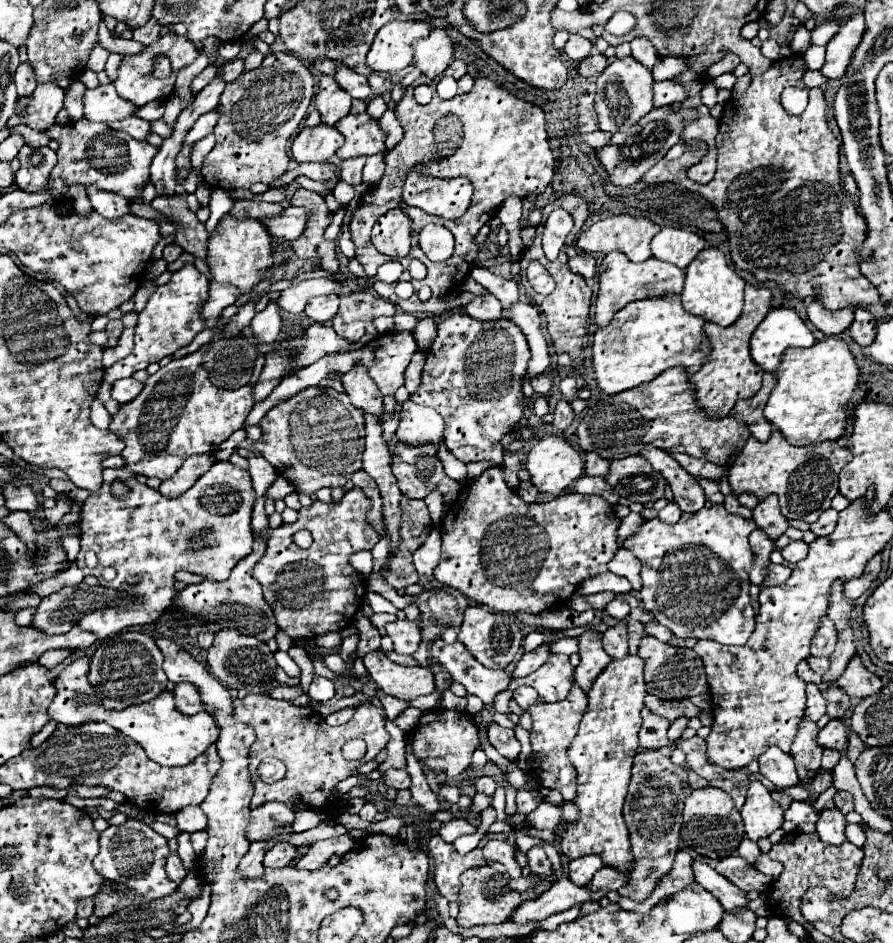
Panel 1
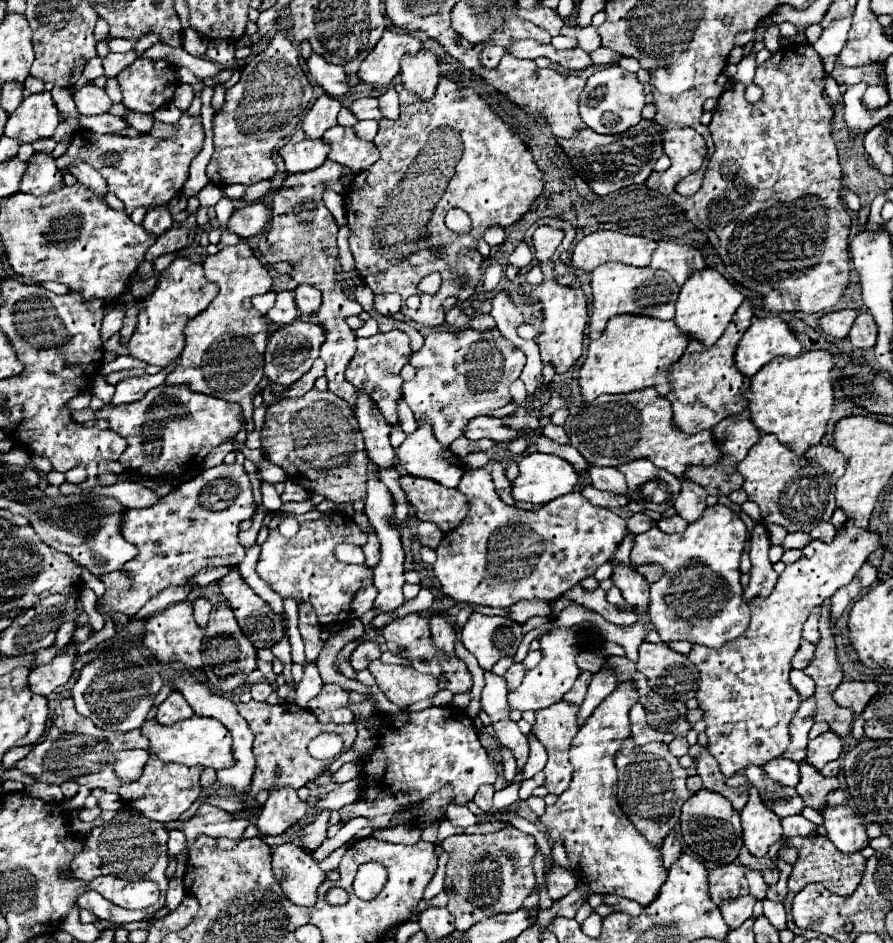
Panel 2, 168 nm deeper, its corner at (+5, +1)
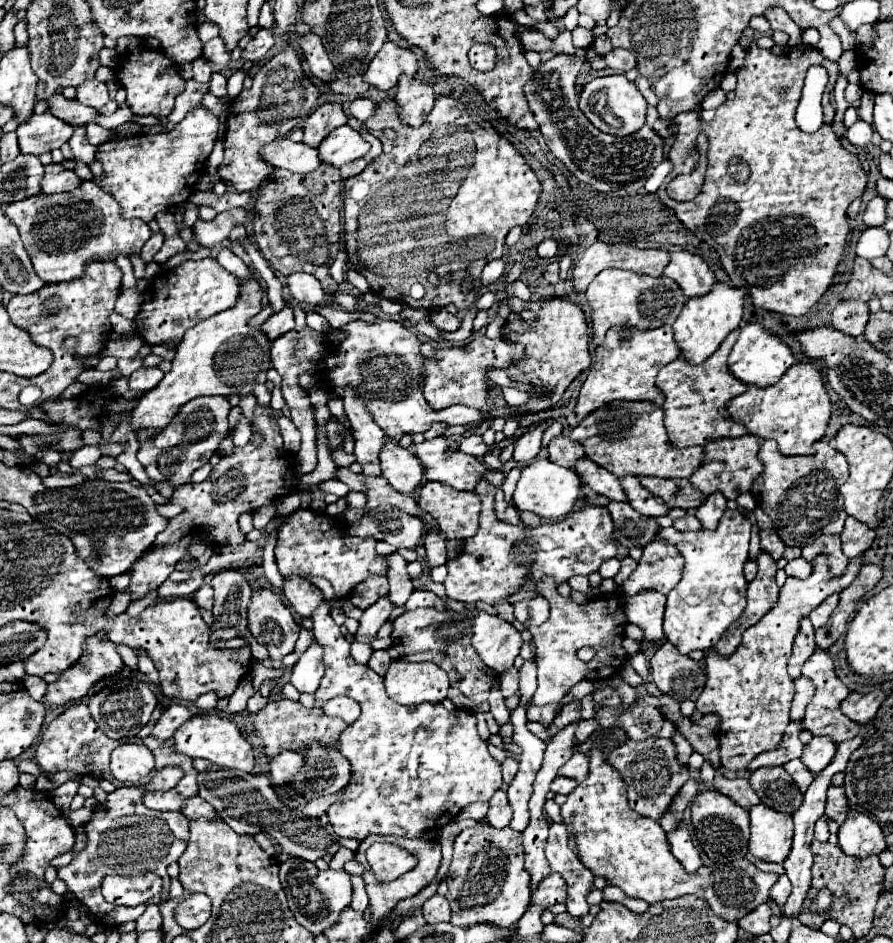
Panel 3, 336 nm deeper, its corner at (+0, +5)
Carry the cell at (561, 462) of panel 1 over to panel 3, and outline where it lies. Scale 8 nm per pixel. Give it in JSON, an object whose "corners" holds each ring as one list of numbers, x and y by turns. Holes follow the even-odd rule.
{"corners":[[536,457,530,465,526,465,522,469,522,475,520,475,520,481,516,485,512,501,520,511,528,509,528,511,534,511,540,517,546,517,548,521,558,521,572,511,580,493,582,493,582,483,580,483,574,469,556,465,550,459,538,459]]}

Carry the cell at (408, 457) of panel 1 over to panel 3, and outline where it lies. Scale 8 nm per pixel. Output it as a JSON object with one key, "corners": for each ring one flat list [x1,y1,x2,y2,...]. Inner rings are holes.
{"corners":[[428,481,420,487,418,507,438,523,446,539,466,539,478,529,480,499,474,491,456,491]]}

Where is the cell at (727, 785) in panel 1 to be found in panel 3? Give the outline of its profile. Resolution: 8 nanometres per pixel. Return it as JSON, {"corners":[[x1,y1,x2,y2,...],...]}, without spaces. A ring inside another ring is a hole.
{"corners":[[716,767,716,777,714,777,714,787,716,791,728,795,730,799,734,799,740,807,744,809,750,809,752,805,756,805,760,799,758,795,754,793,754,789,750,787,750,781,748,779,734,779,734,781,728,781,722,773,722,767]]}

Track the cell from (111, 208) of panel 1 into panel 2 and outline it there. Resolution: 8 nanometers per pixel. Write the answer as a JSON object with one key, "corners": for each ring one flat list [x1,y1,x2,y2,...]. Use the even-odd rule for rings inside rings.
{"corners":[[73,163,73,167,69,167,69,173,75,175,79,183,91,187,101,199,105,197,107,183,105,183,105,179,101,179,101,173,99,171,95,171,93,167,89,167,87,163]]}

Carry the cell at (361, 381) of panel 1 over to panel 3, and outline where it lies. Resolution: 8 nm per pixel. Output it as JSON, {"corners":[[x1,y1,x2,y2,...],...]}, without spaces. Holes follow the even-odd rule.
{"corners":[[384,435,384,447,380,449,380,467,388,483,406,495,412,495,424,481,420,461,410,451,400,447,400,443,394,443,390,435]]}

